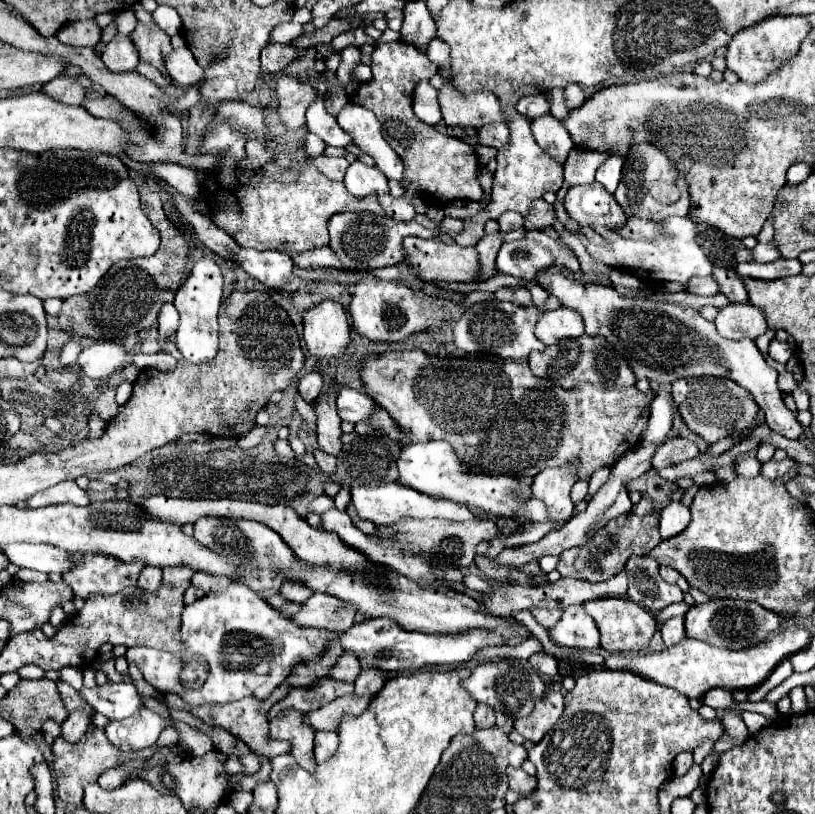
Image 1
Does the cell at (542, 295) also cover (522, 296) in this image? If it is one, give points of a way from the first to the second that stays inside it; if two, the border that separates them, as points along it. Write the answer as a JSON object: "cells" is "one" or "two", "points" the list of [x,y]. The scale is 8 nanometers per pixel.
{"cells":"two","points":[[525,287],[527,288],[527,290],[530,290],[532,300],[535,306]]}

